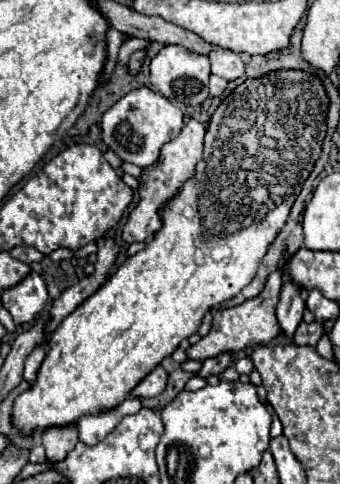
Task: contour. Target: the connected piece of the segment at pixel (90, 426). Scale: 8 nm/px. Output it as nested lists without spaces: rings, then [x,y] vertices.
[[[126,399],[124,403],[120,403],[118,407],[104,411],[100,415],[86,415],[78,421],[78,433],[80,433],[80,441],[86,445],[96,445],[100,443],[108,433],[114,431],[114,427],[126,417],[132,415],[136,411],[142,409],[140,399]]]

